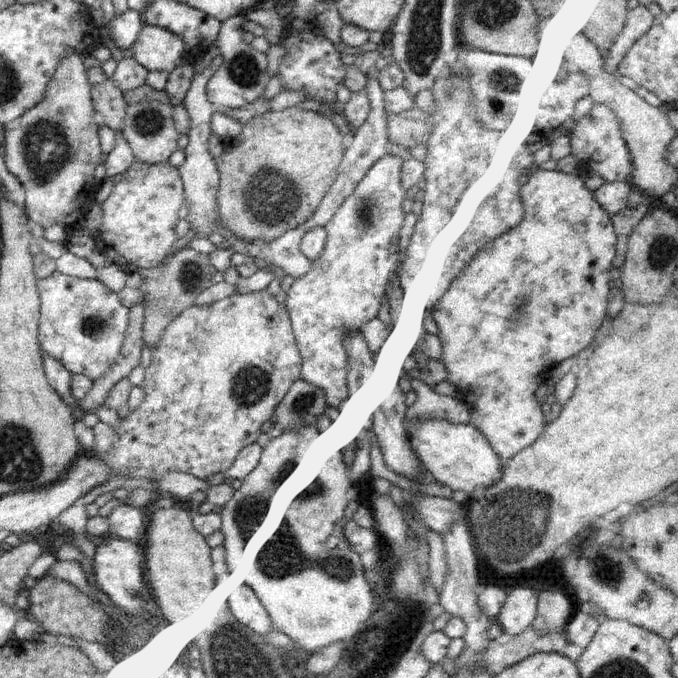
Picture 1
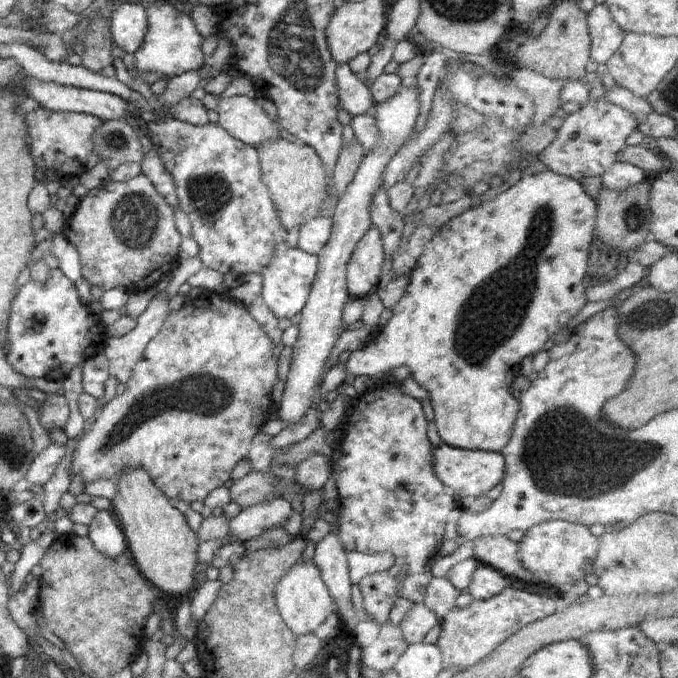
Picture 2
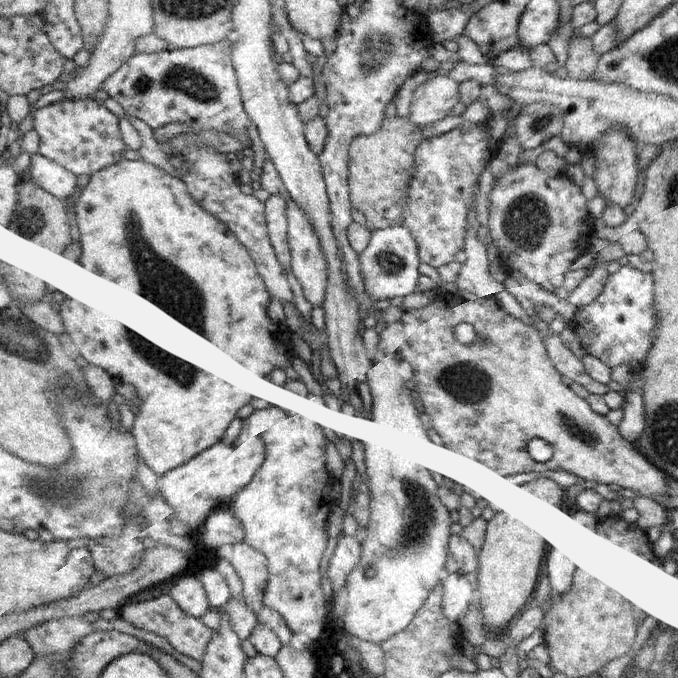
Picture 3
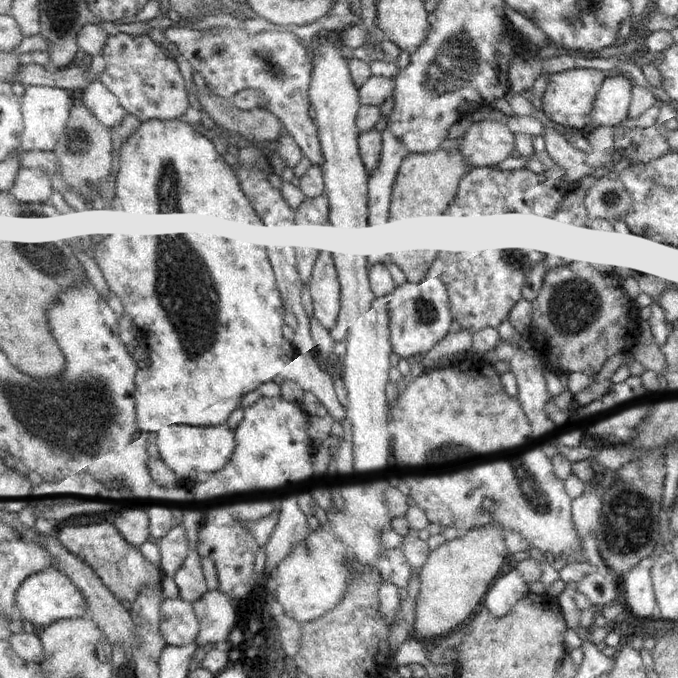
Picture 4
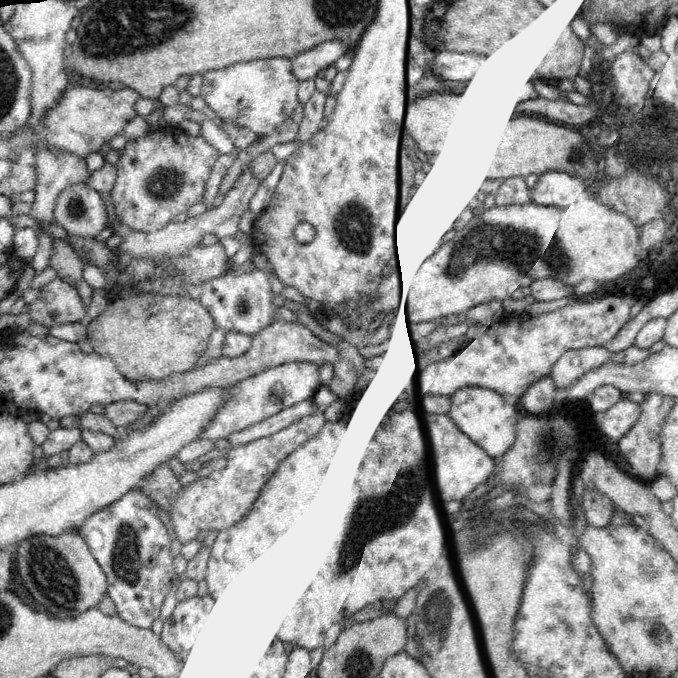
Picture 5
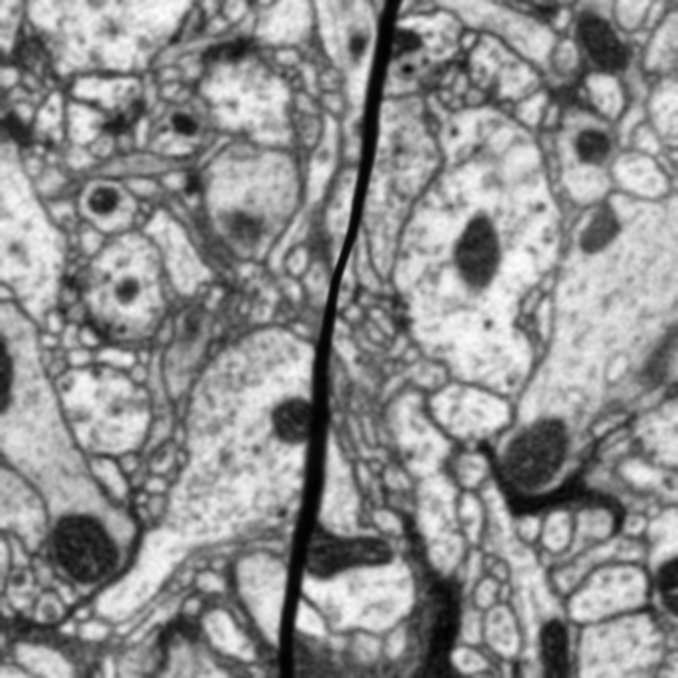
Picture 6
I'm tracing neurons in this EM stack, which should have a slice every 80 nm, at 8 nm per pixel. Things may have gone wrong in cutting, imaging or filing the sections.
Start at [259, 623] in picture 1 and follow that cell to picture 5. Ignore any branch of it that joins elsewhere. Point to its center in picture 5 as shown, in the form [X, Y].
[558, 187]

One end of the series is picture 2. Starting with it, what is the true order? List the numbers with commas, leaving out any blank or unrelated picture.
2, 4, 3, 5, 6, 1

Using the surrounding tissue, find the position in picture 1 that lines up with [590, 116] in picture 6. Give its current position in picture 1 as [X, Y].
[667, 217]

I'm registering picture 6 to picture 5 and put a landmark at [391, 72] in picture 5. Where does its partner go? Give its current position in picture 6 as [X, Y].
[178, 551]

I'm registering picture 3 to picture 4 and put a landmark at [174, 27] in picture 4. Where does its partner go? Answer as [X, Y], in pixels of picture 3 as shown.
[98, 77]

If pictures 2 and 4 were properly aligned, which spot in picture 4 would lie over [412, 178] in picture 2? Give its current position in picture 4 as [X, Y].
[306, 165]

